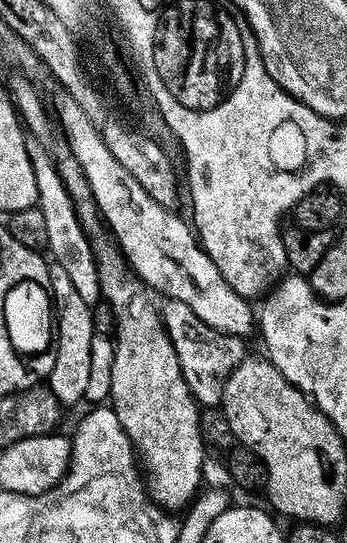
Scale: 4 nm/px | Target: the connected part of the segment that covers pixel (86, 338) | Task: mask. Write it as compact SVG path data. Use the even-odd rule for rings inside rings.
M52 262L49 270L51 272L51 297L57 308L57 314L53 319L55 323L55 360L45 383L51 388L51 392L57 397L60 405L82 404L88 388L92 342L97 334L95 319L91 316L93 307L81 299L61 265Z

